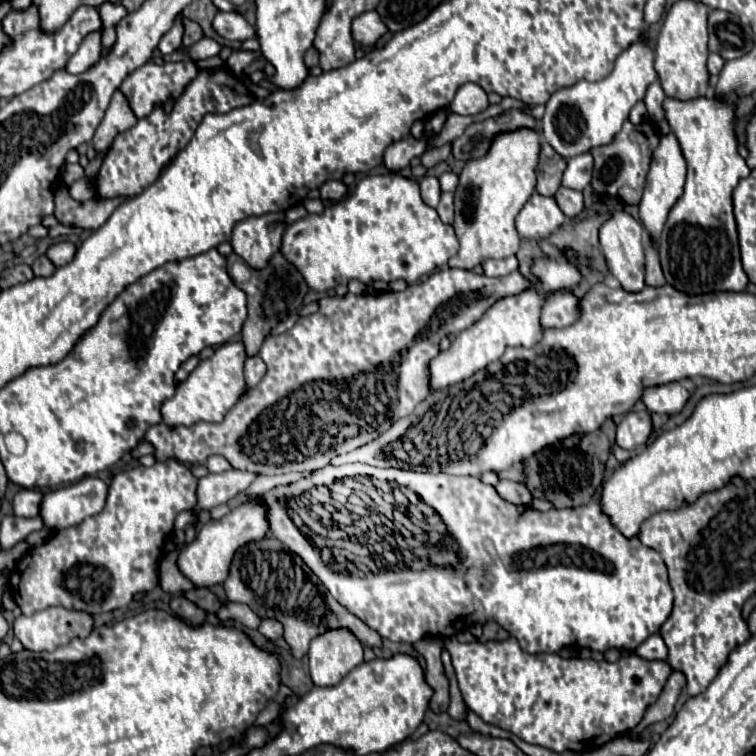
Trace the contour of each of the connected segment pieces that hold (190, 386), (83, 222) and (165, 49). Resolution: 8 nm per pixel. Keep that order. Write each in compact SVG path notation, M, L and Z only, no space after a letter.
M241 342L221 344L211 358L199 362L199 366L175 388L175 396L163 400L161 416L169 428L193 426L197 422L221 422L225 414L237 404L239 396L245 392L243 378L245 348Z
M61 186L55 190L55 218L61 224L75 226L81 230L97 230L103 226L103 222L111 216L111 212L121 204L123 198L113 200L87 200L87 202L75 202L67 188Z
M177 14L171 30L167 34L163 34L163 38L161 38L159 46L157 46L161 54L171 54L171 52L179 50L181 38L183 38L183 22L181 20L183 20L183 14Z

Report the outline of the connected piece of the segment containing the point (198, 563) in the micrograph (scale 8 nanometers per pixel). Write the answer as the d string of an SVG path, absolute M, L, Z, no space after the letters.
M259 500L245 502L237 508L231 508L231 512L221 520L209 520L207 524L203 524L193 542L181 544L177 566L181 574L193 582L195 588L203 588L203 586L211 588L223 584L227 578L227 570L231 566L231 558L235 556L235 550L239 550L247 542L261 540L267 534L267 530L269 524L265 518L265 508L259 504Z

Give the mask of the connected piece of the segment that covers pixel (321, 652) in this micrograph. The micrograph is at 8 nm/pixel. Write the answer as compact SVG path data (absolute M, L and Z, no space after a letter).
M329 630L311 642L307 656L313 684L327 688L363 662L363 644L349 630Z

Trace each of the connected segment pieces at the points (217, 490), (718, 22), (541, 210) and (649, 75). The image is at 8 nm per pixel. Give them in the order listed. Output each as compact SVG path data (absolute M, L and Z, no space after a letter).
M227 470L223 474L207 474L197 482L197 504L193 512L199 514L201 510L211 510L213 506L229 502L241 490L247 490L249 484L255 480L257 474L241 472L241 470Z
M709 10L709 52L723 56L725 60L741 58L753 48L753 30L751 26L739 22L733 14L723 10Z
M535 192L519 212L515 228L525 240L543 240L549 238L551 232L563 224L563 220L565 214L557 206L555 198L547 198Z
M641 38L631 44L631 48L627 48L623 54L619 54L607 78L585 84L577 82L575 86L559 90L551 96L545 116L541 118L545 140L565 160L577 154L585 154L595 146L607 146L607 142L611 142L611 138L615 138L615 134L621 130L621 124L627 120L629 110L635 106L635 102L643 100L647 86L655 80L657 74L653 68L653 52L649 44L645 44Z

